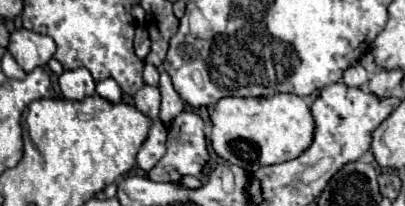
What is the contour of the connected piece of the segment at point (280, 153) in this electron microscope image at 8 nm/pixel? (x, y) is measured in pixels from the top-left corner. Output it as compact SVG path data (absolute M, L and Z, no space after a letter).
M298 95L272 97L224 97L210 109L212 147L228 163L248 173L264 165L296 159L314 139L314 119L308 101Z

